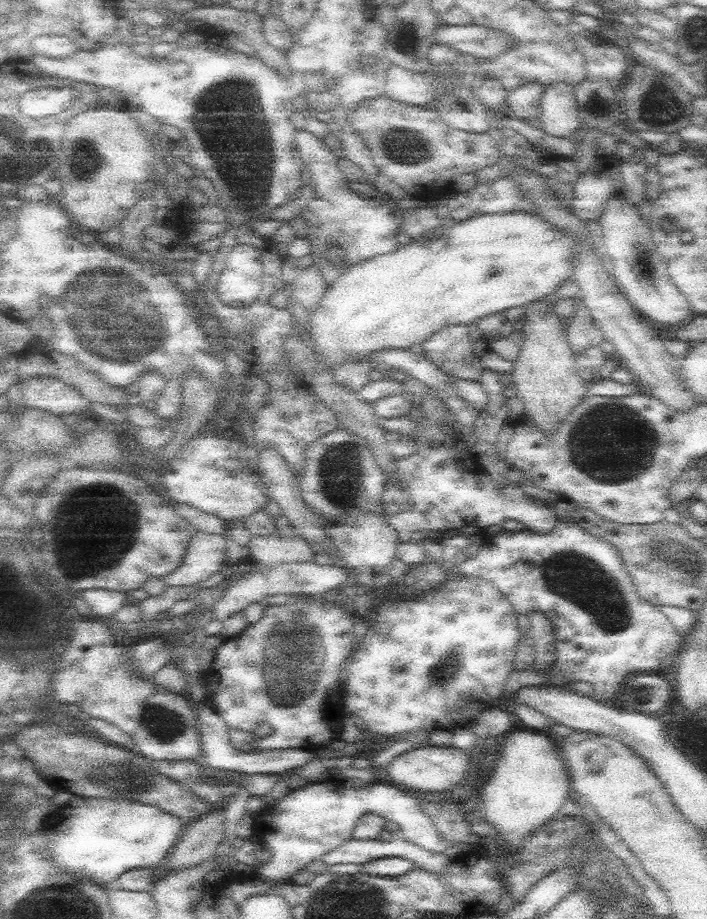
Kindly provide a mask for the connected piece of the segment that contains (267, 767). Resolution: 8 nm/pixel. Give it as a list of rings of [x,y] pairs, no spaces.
[[[205,701],[204,705],[198,710],[198,722],[202,737],[202,763],[206,768],[206,772],[210,770],[230,770],[230,772],[244,772],[244,774],[282,775],[294,768],[304,768],[308,762],[319,758],[318,754],[311,748],[260,749],[260,751],[253,750],[252,752],[244,752],[240,748],[236,749],[230,743],[230,736],[227,732],[228,723]]]

